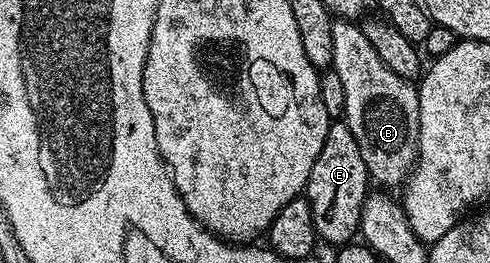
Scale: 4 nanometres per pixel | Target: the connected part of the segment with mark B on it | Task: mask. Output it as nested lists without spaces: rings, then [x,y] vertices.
[[[353,21],[334,22],[331,29],[333,45],[332,70],[339,73],[339,81],[343,81],[343,97],[345,98],[345,114],[343,121],[355,133],[355,141],[359,145],[359,153],[363,153],[363,165],[367,165],[367,173],[374,184],[382,183],[382,188],[400,188],[409,177],[413,164],[417,162],[417,146],[419,145],[419,97],[417,88],[412,82],[399,73],[391,73],[383,61],[379,61],[379,53],[363,37],[360,26]]]

